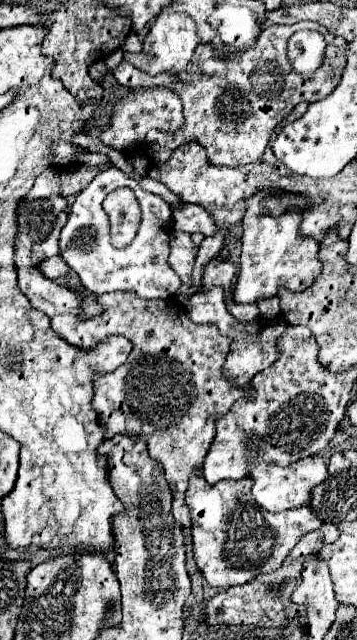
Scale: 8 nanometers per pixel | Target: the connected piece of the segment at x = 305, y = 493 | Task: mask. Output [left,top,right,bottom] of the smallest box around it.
[250,437,326,511]

